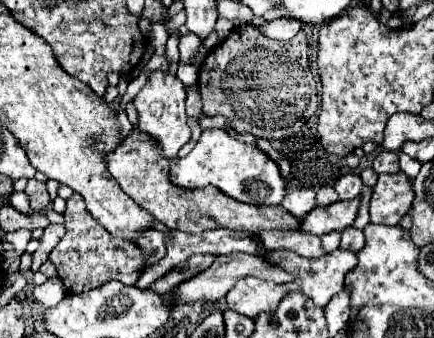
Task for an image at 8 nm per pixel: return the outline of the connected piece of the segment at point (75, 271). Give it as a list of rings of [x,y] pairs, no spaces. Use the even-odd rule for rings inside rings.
[[[72,194],[66,200],[66,212],[64,212],[64,226],[66,226],[66,234],[64,238],[56,244],[56,248],[50,252],[50,260],[58,270],[60,280],[64,282],[68,294],[80,294],[84,290],[92,290],[102,286],[104,282],[110,280],[120,280],[126,286],[132,286],[142,268],[144,268],[144,258],[142,258],[142,250],[134,244],[126,244],[128,252],[126,254],[120,248],[120,238],[114,238],[112,234],[108,234],[86,210],[84,200],[80,198],[80,194]]]

